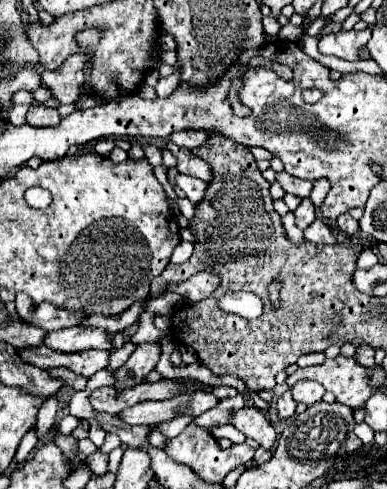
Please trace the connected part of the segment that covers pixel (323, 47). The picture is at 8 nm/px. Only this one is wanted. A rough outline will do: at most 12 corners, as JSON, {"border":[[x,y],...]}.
{"border":[[370,30],[320,38],[320,52],[356,62]]}

